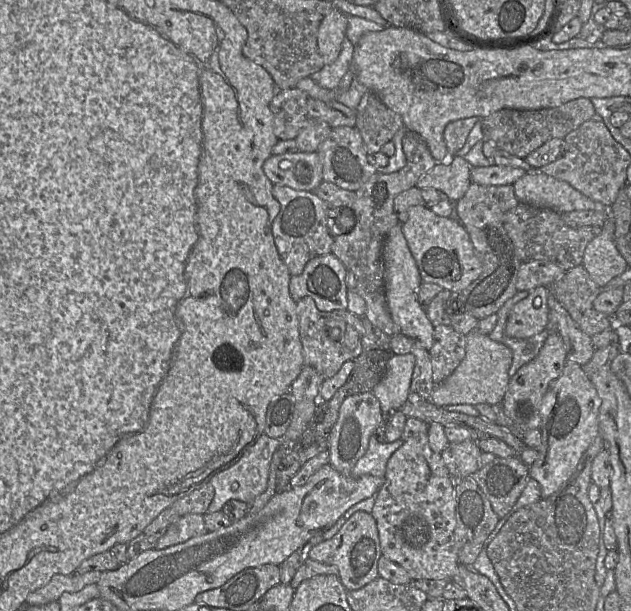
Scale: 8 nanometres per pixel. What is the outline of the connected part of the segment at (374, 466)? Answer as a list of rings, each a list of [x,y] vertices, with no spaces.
[[[373,432],[365,454],[356,462],[350,475],[353,477],[363,475],[384,477],[389,458],[403,443],[403,440],[398,439],[391,443],[380,444]]]

